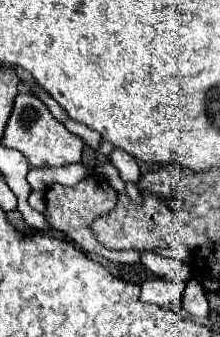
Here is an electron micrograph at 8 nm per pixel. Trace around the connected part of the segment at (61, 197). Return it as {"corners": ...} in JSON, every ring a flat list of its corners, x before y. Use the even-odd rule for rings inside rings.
{"corners":[[92,173,90,177,82,179,76,187,64,187,64,185,52,185,45,193,46,209,44,209,44,217,48,221,48,225,52,229,58,229,62,233,66,233,72,241,76,241,82,249,98,253,114,263,138,263,140,261,140,251,110,251,106,249,102,243,96,241,94,233,90,231,90,223,102,215,102,211,110,211,114,209,114,201,118,201,118,193,108,185,108,181,96,173]]}

